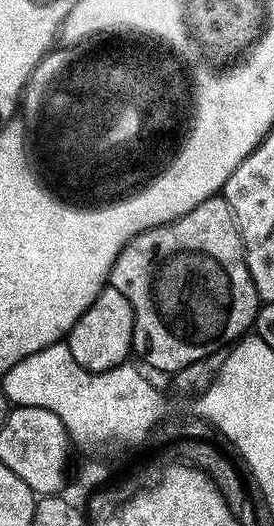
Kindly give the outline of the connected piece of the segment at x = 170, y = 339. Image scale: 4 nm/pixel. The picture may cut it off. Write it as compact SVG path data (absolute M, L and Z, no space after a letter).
M223 196L207 198L198 208L186 212L186 216L134 236L122 248L118 260L114 260L110 285L130 300L134 312L132 354L140 357L145 367L165 370L168 376L186 368L186 364L202 360L202 356L231 347L253 329L256 320L258 299L254 280L244 259L244 245L232 205Z

